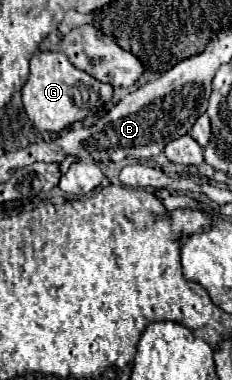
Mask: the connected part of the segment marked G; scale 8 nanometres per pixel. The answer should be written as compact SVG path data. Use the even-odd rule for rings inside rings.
M38 50L30 60L30 78L22 88L22 102L28 118L38 130L60 132L72 122L100 112L104 104L112 98L112 92L114 88L110 84L98 82L90 74L72 66L66 54L52 50Z

